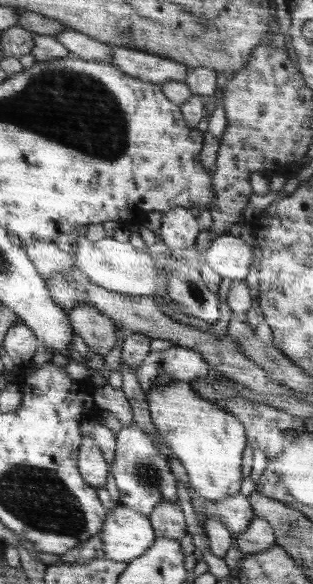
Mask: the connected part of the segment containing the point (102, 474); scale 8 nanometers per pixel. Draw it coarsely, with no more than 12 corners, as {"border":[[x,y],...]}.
{"border":[[85,435],[79,450],[81,476],[94,487],[107,482],[106,457]]}

